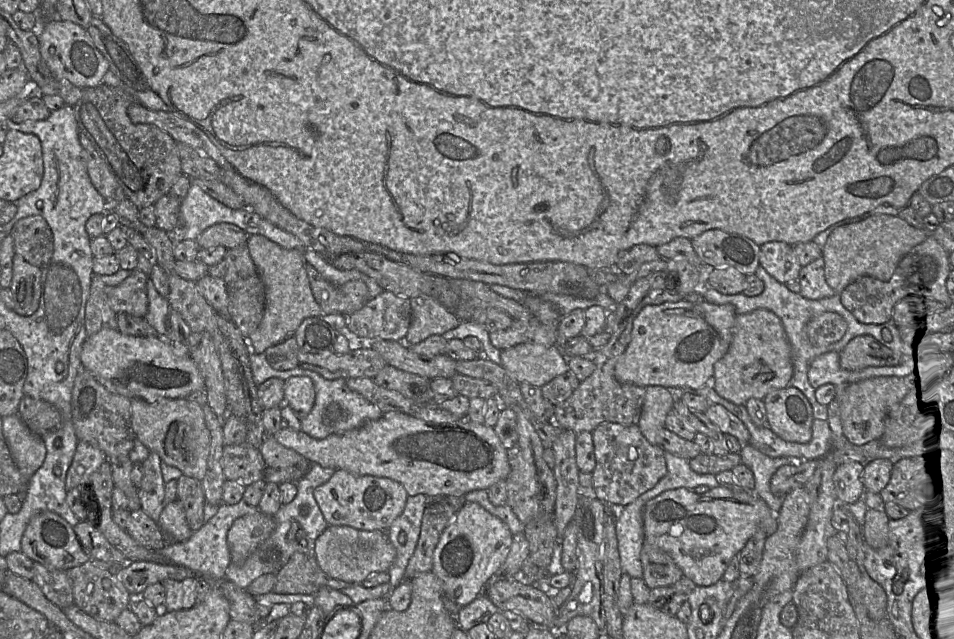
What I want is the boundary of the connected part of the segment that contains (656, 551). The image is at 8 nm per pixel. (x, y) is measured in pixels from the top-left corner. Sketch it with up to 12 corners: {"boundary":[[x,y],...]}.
{"boundary":[[646,543],[640,552],[649,589],[671,586],[683,576],[673,559]]}

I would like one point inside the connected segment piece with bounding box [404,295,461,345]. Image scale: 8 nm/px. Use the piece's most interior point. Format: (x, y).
(429, 317)

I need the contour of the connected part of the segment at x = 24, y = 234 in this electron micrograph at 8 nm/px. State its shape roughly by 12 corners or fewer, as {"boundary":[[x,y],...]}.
{"boundary":[[41,216],[12,228],[14,251],[40,269],[51,260],[52,231]]}

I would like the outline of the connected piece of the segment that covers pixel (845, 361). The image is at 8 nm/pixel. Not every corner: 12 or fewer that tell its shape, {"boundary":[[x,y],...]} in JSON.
{"boundary":[[870,335],[839,352],[843,369],[895,366],[901,356]]}

